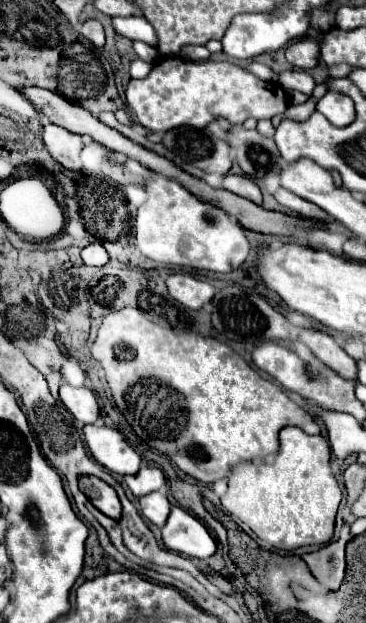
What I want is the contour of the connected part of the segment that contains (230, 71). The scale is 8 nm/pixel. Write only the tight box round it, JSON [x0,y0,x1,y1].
[125,57,289,133]

